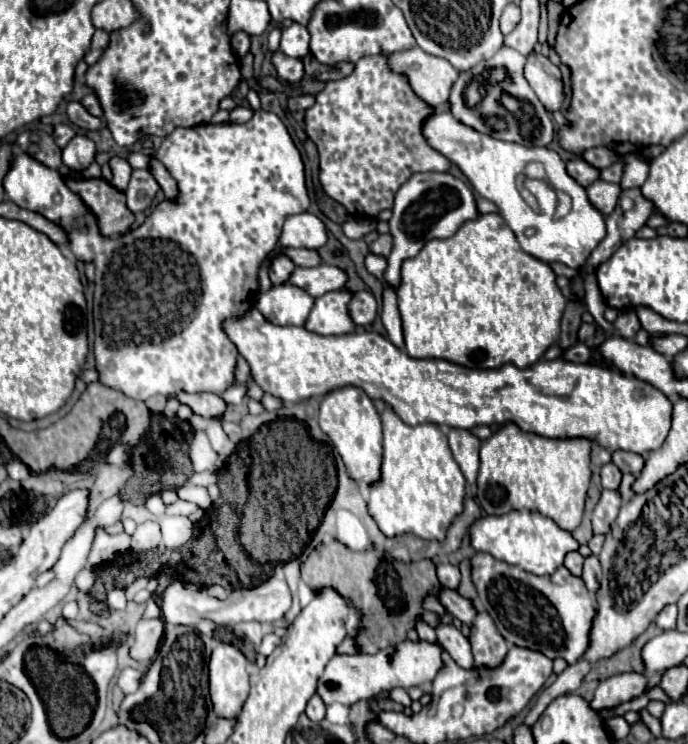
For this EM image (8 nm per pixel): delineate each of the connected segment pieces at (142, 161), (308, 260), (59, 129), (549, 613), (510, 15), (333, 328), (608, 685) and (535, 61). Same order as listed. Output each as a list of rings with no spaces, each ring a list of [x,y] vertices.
[[[132,153],[128,157],[128,163],[134,169],[150,169],[150,161],[152,161],[152,155],[144,155],[144,153]]]
[[[280,249],[278,253],[284,253],[284,257],[292,257],[296,267],[312,267],[320,263],[320,255],[312,249]]]
[[[59,124],[54,127],[53,131],[54,139],[58,147],[63,149],[69,141],[76,135],[75,131],[66,124]]]
[[[476,553],[472,557],[472,581],[480,607],[494,619],[496,629],[506,641],[540,651],[550,659],[562,657],[570,665],[584,657],[590,645],[596,597],[586,589],[584,581],[574,577],[566,567],[560,567],[554,575],[536,577],[488,553]]]
[[[510,3],[510,5],[504,9],[502,19],[500,19],[500,29],[502,29],[502,33],[508,35],[508,33],[518,25],[518,21],[520,21],[520,7],[514,5],[514,3]]]
[[[332,291],[314,301],[308,321],[304,327],[312,333],[320,335],[344,335],[354,329],[354,323],[348,315],[350,293],[348,291]]]
[[[640,673],[614,675],[606,681],[600,681],[590,705],[596,711],[616,709],[620,703],[626,703],[626,701],[642,695],[644,687],[646,687],[646,677]]]
[[[530,53],[524,67],[524,75],[534,93],[538,95],[540,103],[546,107],[546,111],[554,113],[562,109],[564,101],[562,73],[548,57],[540,53]]]

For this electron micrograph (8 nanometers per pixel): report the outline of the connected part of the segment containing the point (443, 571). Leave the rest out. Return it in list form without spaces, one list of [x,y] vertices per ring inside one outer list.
[[[440,563],[438,565],[438,579],[440,579],[442,587],[446,587],[446,589],[458,589],[458,585],[460,585],[460,571],[458,571],[456,565]]]

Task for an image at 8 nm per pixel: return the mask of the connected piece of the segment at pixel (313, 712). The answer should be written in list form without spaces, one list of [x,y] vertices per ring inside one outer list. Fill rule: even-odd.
[[[314,695],[310,701],[308,701],[308,707],[306,707],[306,715],[312,719],[312,721],[322,721],[324,719],[324,713],[326,713],[326,707],[324,707],[324,701],[320,701],[318,695]]]

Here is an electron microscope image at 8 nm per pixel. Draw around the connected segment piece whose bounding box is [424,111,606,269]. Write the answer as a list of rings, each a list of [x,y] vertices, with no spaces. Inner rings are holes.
[[[434,113],[426,119],[424,123],[424,135],[428,143],[440,151],[444,157],[454,161],[462,173],[470,179],[472,187],[488,201],[492,201],[498,209],[508,227],[514,231],[520,247],[530,253],[532,257],[552,263],[564,263],[572,269],[580,269],[588,255],[596,249],[596,245],[604,239],[606,235],[606,225],[604,217],[600,211],[588,201],[584,187],[580,187],[572,177],[566,173],[566,165],[560,159],[558,153],[550,151],[548,147],[526,147],[526,145],[516,145],[516,143],[506,143],[498,141],[494,137],[488,137],[484,133],[474,131],[472,127],[460,123],[454,119],[452,113]],[[532,161],[538,161],[546,169],[546,183],[542,181],[528,181],[530,191],[536,195],[540,213],[532,211],[526,201],[522,199],[516,179],[524,171],[524,167]],[[556,191],[564,191],[572,197],[572,209],[566,217],[562,219],[552,219],[554,209],[556,209]]]

